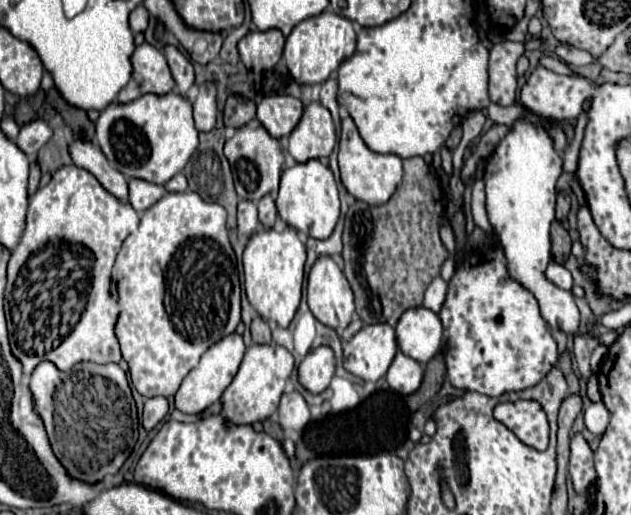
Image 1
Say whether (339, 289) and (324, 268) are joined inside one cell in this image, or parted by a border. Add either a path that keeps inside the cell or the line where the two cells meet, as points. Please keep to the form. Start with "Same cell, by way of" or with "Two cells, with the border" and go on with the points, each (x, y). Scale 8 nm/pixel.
Same cell, by way of (321, 284)

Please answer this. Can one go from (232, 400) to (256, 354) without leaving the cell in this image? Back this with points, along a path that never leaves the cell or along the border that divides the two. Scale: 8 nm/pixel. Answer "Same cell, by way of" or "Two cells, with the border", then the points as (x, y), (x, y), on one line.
Same cell, by way of (246, 376)

